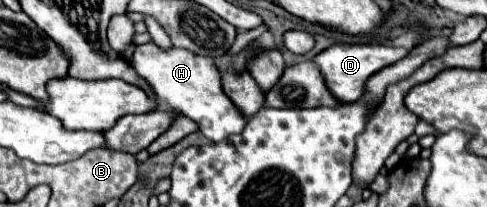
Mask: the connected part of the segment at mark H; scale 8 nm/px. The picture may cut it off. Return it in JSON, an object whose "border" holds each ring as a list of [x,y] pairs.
{"border":[[[145,43],[135,47],[129,63],[137,71],[137,75],[147,81],[157,99],[167,101],[171,109],[193,119],[207,139],[217,143],[221,139],[227,139],[231,133],[243,131],[247,119],[239,115],[239,111],[235,111],[231,99],[227,99],[227,95],[223,93],[221,73],[217,71],[217,67],[213,67],[213,59],[177,47],[171,47],[171,51],[163,51],[157,49],[153,43]]]}

